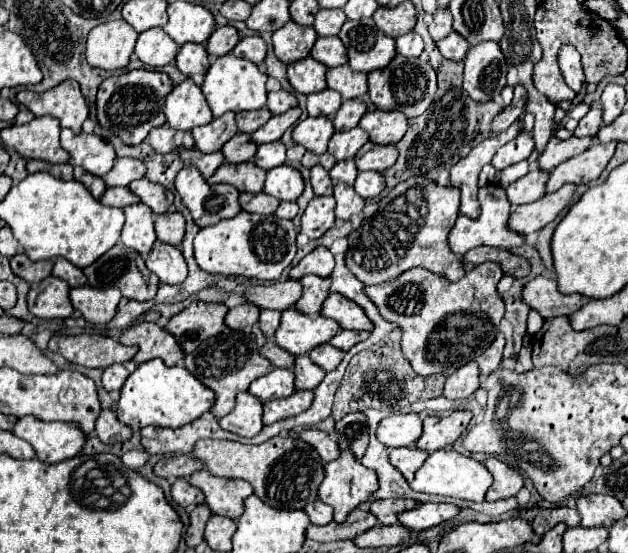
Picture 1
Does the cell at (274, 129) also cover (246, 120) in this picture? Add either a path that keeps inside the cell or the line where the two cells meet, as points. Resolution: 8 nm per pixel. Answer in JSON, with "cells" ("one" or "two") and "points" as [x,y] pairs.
{"cells":"two","points":[[251,134],[254,133],[256,129],[262,127],[262,125],[265,125],[270,120],[270,117],[272,117],[273,114]]}

